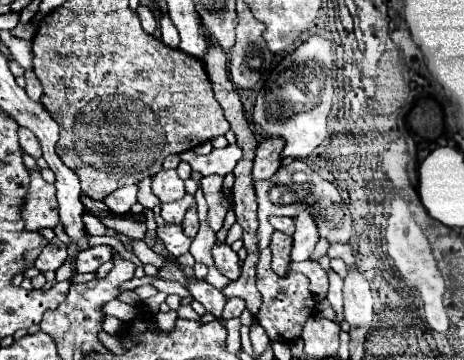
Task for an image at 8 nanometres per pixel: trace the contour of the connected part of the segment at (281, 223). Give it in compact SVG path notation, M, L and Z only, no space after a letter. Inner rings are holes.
M270 217L270 223L272 223L278 231L282 231L282 233L286 233L286 235L292 235L292 233L294 233L294 219L292 219L292 217Z

